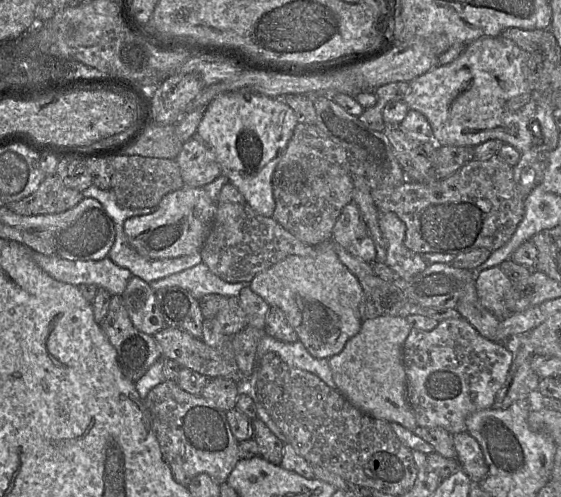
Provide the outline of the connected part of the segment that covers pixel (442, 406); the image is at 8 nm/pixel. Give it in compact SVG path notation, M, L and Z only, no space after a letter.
M463 317L442 320L431 331L412 327L403 347L403 364L407 399L418 425L442 427L453 435L467 432L466 418L470 414L493 407L496 395L507 379L512 360L513 353L505 344L484 338Z

